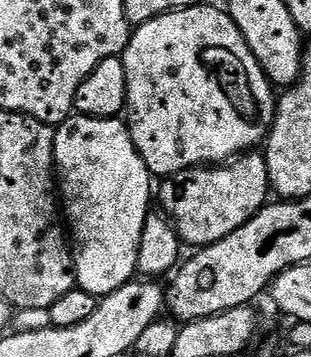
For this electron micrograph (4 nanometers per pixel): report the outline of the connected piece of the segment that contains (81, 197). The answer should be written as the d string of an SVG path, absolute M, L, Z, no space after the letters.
M73 114L55 129L55 133L54 172L58 177L62 212L68 215L66 224L74 249L76 282L82 291L103 298L137 275L138 246L142 238L142 226L150 214L148 203L154 200L154 177L146 162L142 162L132 141L131 131L123 119L99 120L93 116Z

